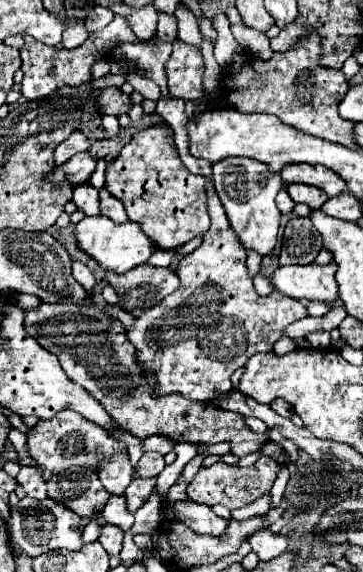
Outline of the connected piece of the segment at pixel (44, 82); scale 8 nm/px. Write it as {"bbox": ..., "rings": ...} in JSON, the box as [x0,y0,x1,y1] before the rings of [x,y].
{"bbox":[20,16,142,100],"rings":[[[114,16],[114,20],[88,36],[88,40],[84,44],[80,44],[78,48],[72,50],[54,50],[52,46],[44,46],[36,40],[32,40],[30,36],[24,36],[24,46],[20,50],[20,58],[22,58],[22,72],[24,72],[24,80],[22,80],[22,94],[26,100],[36,100],[36,98],[44,98],[48,94],[52,94],[58,86],[70,84],[70,86],[78,86],[80,82],[86,82],[92,78],[92,66],[102,60],[102,58],[110,58],[110,60],[118,60],[116,58],[116,48],[122,42],[142,42],[136,38],[136,34],[132,32],[130,24],[126,18],[122,16]]]}

